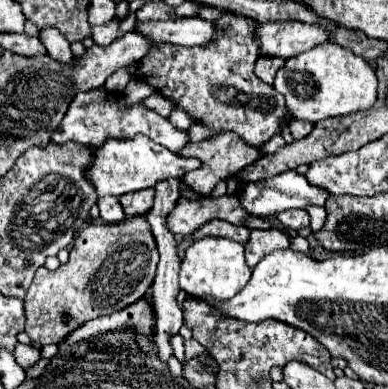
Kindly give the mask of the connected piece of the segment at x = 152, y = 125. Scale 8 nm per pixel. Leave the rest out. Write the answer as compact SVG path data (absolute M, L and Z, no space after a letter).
M106 87L88 91L88 93L78 93L74 101L70 103L60 127L52 133L52 143L64 145L68 141L80 143L80 145L102 145L108 137L134 137L134 135L146 135L152 141L164 145L170 151L180 151L188 145L188 131L176 129L170 121L162 119L158 113L146 109L142 103L126 105L122 93L110 93Z

